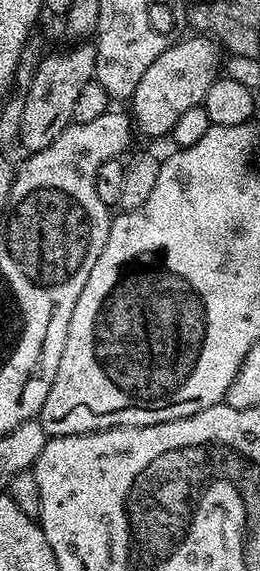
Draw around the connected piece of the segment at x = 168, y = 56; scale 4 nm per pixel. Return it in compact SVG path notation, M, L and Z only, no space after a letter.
M198 33L190 36L192 39L180 38L172 43L149 69L145 69L145 77L137 84L137 89L129 100L129 114L134 126L143 135L152 135L159 139L170 136L173 125L177 125L181 113L200 106L203 98L215 80L221 75L221 59L219 63L220 44L214 39Z

